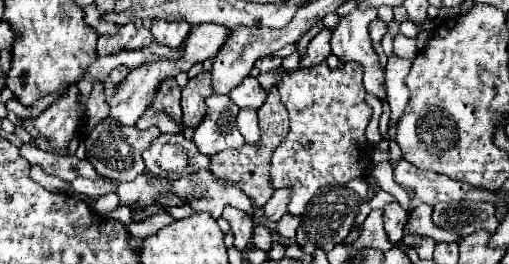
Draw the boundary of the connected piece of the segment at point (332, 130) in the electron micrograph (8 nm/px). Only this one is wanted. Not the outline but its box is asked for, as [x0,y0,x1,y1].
[271,63,373,215]

